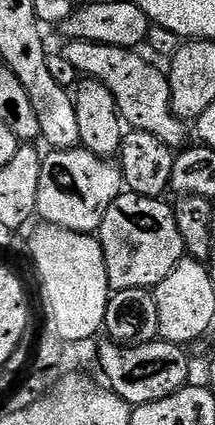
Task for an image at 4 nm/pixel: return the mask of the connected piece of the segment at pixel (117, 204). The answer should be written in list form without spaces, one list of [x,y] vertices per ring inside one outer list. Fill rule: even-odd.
[[[123,193],[112,201],[112,205],[108,205],[108,213],[104,213],[96,238],[104,249],[111,292],[158,287],[187,254],[177,229],[174,208],[166,202],[165,198]]]

